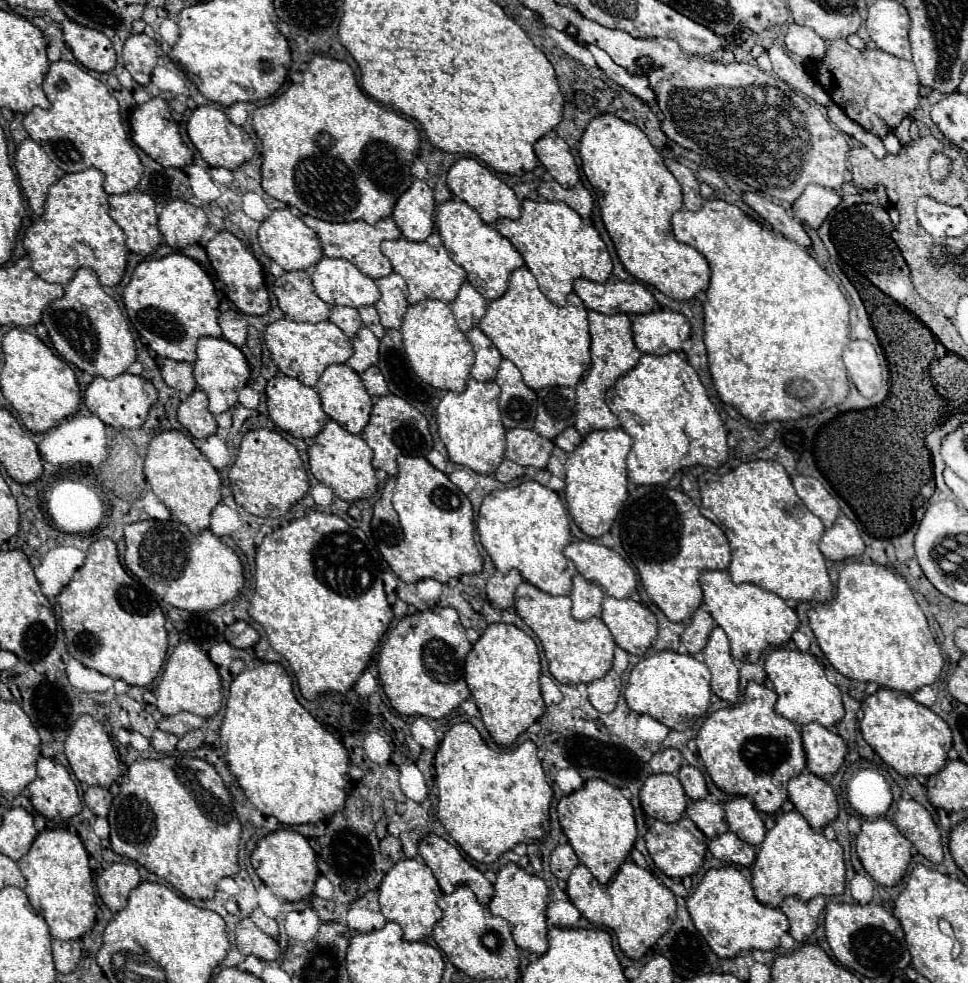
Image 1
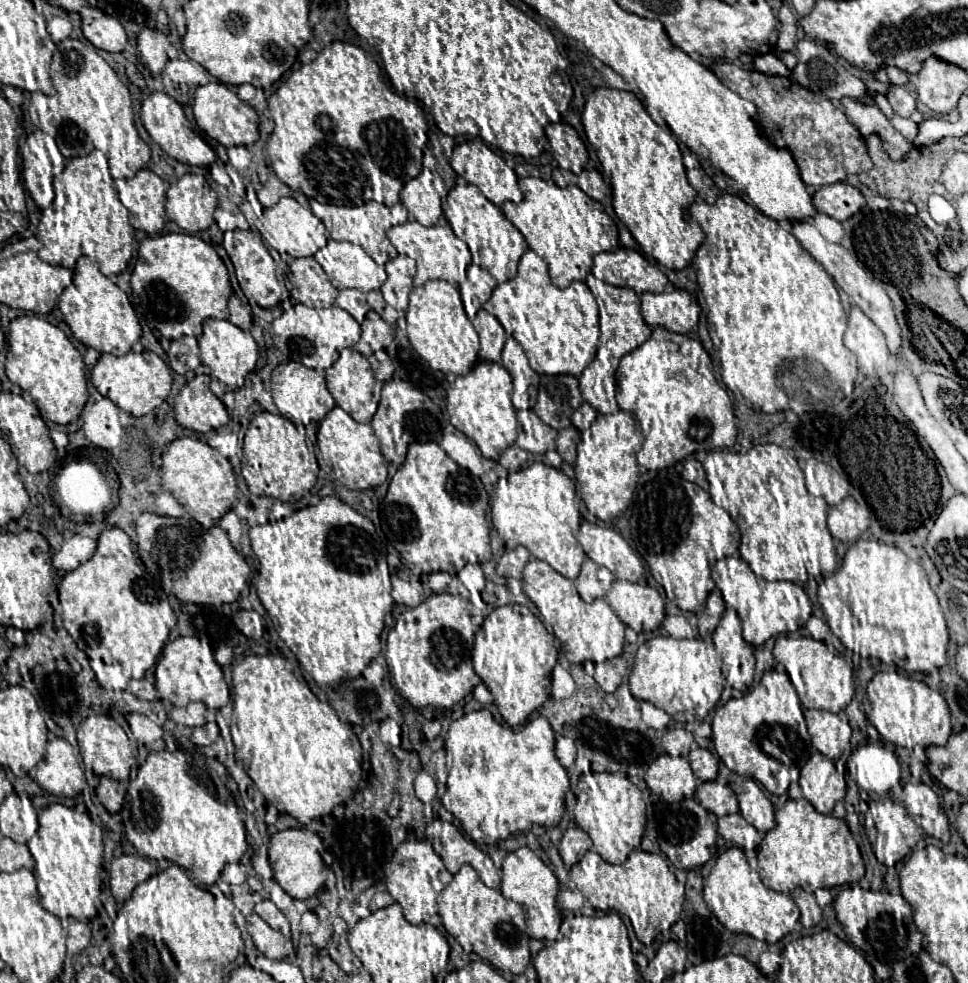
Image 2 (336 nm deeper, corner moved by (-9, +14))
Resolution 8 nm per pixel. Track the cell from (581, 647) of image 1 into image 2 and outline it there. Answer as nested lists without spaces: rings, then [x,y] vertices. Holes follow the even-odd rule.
[[[540,559],[528,561],[528,565],[524,567],[522,589],[538,607],[544,621],[552,625],[554,635],[562,645],[562,653],[570,663],[584,663],[584,661],[602,663],[622,653],[626,625],[618,619],[612,607],[604,599],[584,603],[574,583],[562,577],[558,571],[554,571],[546,561],[540,561]]]

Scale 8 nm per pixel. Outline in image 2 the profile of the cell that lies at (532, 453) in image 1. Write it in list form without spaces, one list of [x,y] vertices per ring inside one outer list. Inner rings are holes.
[[[532,409],[518,411],[520,433],[516,445],[530,453],[546,453],[548,449],[556,449],[556,431],[548,427]]]

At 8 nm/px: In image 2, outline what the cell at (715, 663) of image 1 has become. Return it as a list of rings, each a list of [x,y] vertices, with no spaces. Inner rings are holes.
[[[728,609],[712,635],[714,647],[722,657],[722,675],[738,689],[748,691],[754,677],[752,645],[742,639],[742,623],[734,609]]]

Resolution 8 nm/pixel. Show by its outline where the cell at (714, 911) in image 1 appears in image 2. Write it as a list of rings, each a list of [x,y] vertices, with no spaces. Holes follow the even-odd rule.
[[[730,847],[716,859],[716,865],[704,881],[704,901],[728,931],[746,933],[768,944],[778,943],[799,924],[800,911],[792,897],[768,889],[758,873],[748,867],[744,852],[738,847]]]

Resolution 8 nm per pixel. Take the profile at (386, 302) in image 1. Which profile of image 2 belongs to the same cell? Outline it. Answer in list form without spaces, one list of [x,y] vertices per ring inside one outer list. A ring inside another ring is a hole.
[[[398,255],[396,259],[388,261],[385,266],[388,279],[382,285],[382,295],[390,307],[396,311],[406,311],[408,309],[408,295],[412,291],[412,277],[416,273],[416,263],[414,259],[406,255]]]

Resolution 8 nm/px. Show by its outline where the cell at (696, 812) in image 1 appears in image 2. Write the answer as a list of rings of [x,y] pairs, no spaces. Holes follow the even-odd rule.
[[[718,781],[700,783],[696,789],[696,799],[704,809],[712,811],[716,817],[738,813],[736,793],[728,785],[720,785]]]

